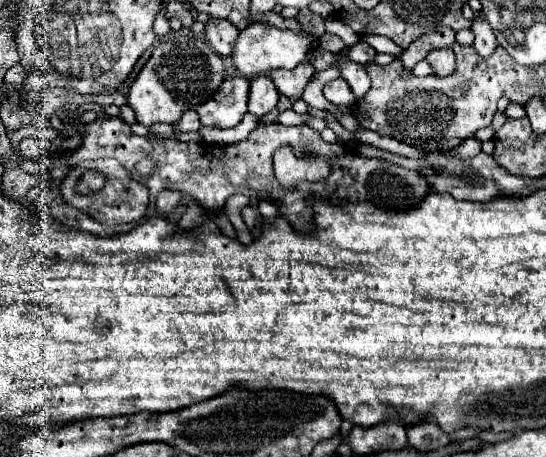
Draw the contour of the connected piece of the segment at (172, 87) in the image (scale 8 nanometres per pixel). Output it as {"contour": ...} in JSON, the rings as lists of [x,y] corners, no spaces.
{"contour":[[[173,35],[153,49],[149,61],[127,91],[127,105],[135,111],[137,123],[145,127],[153,123],[177,123],[183,111],[207,101],[223,79],[223,61],[211,51],[207,41]]]}

